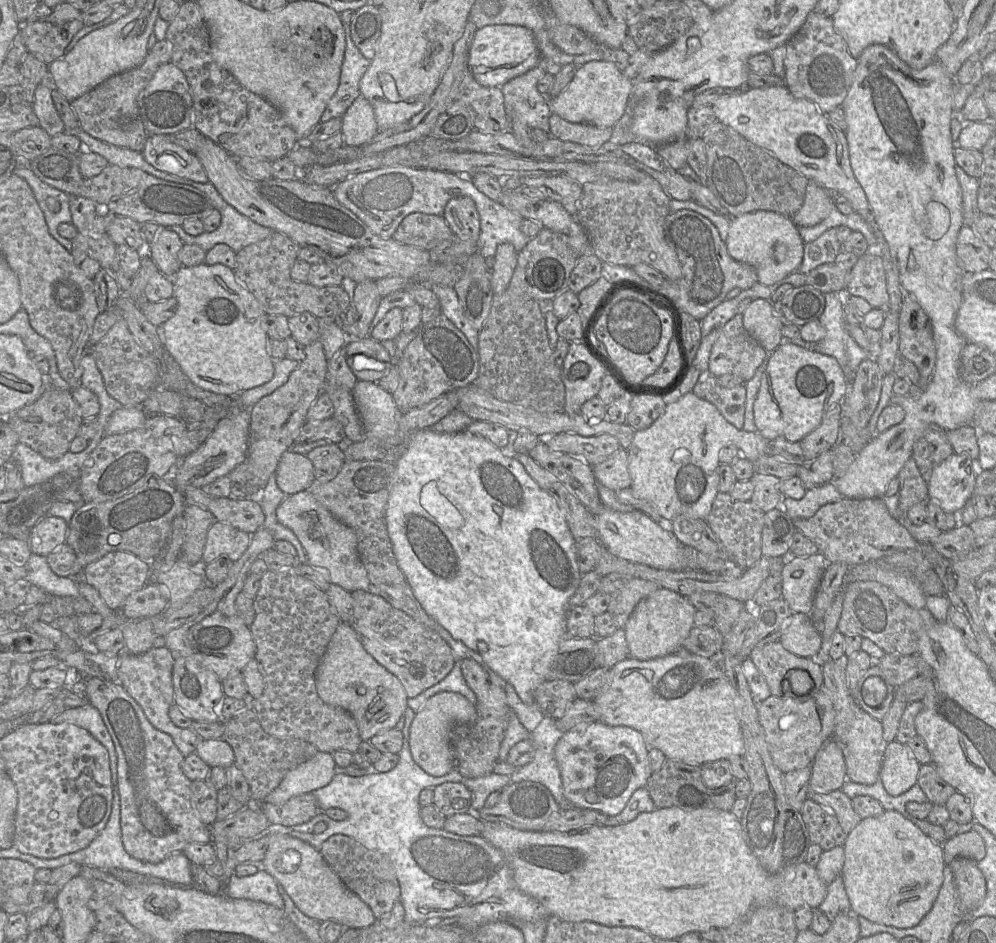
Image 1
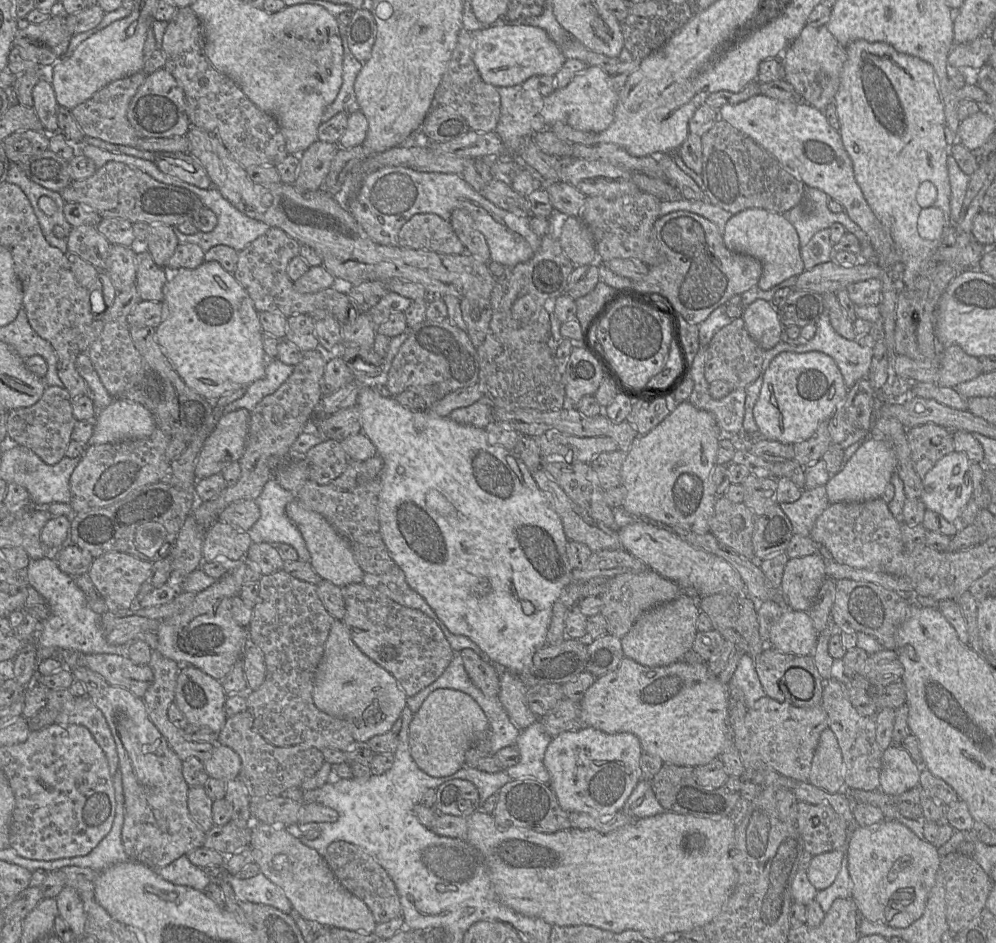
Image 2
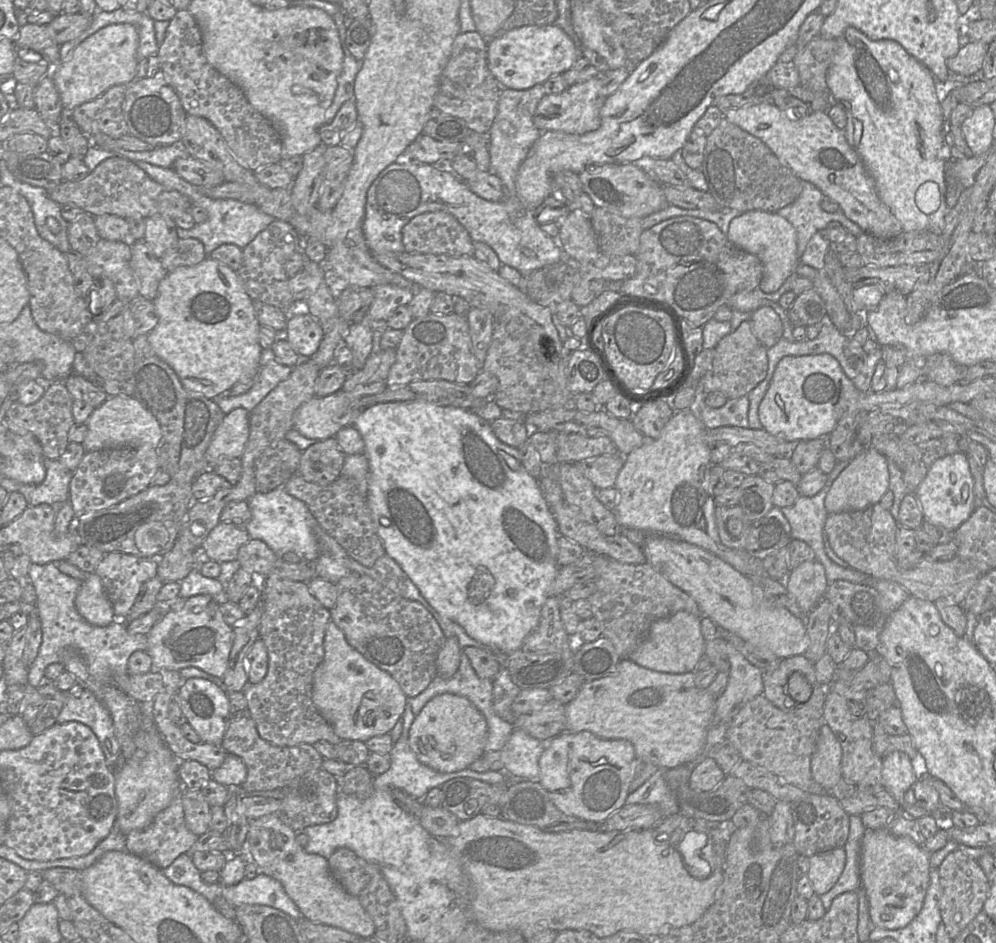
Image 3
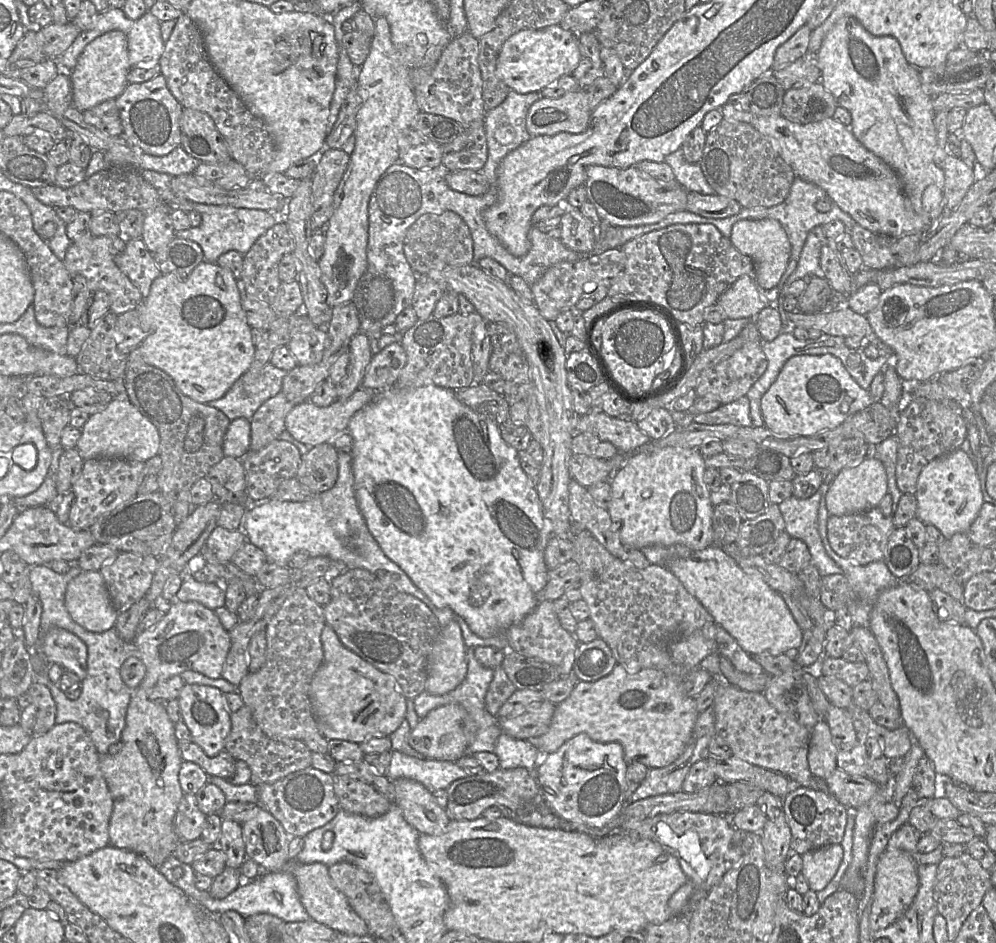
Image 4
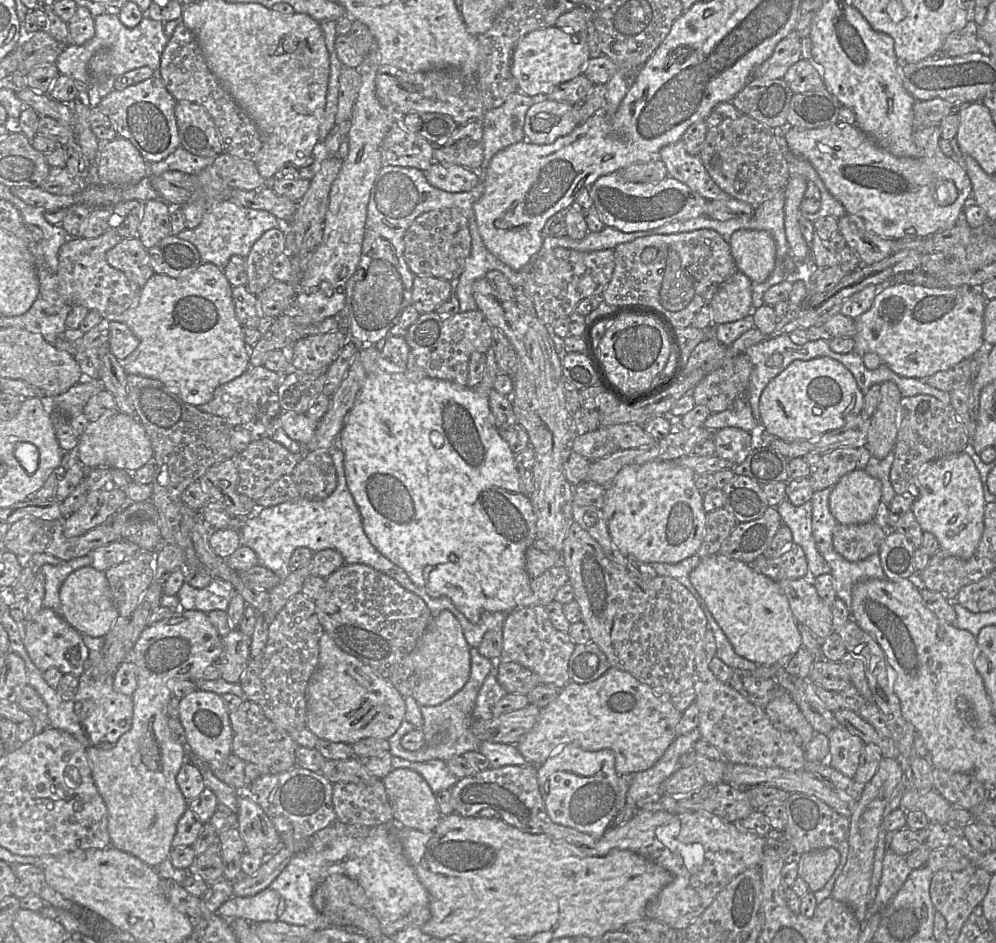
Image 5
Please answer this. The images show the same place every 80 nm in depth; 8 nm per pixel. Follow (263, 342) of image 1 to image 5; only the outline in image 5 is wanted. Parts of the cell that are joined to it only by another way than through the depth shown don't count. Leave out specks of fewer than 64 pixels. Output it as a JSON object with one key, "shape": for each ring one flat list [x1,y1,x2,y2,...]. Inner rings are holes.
{"shape":[[201,263,195,270,180,277,170,277,163,274,154,274,139,290,136,302,132,307,114,317,114,321,125,324,138,338,138,347,122,361,122,366,127,375,139,375,161,381,170,390,176,393,184,402,193,406,199,406,209,402,213,398,217,387,242,375,250,366,251,347,247,346,244,340,243,326,235,313,235,306,232,298,232,286,224,274,223,269,212,263]]}

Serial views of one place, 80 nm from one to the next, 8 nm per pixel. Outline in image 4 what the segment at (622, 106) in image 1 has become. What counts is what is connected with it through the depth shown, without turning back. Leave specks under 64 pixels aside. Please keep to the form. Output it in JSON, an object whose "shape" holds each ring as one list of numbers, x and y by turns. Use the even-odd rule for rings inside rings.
{"shape":[[585,88,559,98,541,96,527,112,526,130,531,137,559,132,578,134,588,127,591,113]]}

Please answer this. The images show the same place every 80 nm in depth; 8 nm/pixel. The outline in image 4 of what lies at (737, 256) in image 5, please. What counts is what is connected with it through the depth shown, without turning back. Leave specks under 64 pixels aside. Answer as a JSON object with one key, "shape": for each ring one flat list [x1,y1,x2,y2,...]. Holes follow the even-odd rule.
{"shape":[[740,220,732,227,730,241,739,252,753,260,755,281,758,286,766,290,777,286,787,268,791,254,788,235,777,220]]}

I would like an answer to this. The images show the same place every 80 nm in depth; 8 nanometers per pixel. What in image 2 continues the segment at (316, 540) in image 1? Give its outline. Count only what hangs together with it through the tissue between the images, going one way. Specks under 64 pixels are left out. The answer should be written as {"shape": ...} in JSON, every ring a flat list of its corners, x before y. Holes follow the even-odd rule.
{"shape":[[297,498,286,505,285,512,301,532,311,555,310,563,322,579,332,582,340,588,363,582,365,572,357,564,349,543,334,530,323,516,306,507]]}

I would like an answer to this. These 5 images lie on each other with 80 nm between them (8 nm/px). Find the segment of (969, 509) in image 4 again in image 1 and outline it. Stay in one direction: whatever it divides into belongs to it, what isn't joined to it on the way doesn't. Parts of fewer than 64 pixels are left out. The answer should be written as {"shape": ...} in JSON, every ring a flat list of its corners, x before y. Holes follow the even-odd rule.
{"shape":[[953,453,932,472,928,485,928,500,938,504,947,513,958,513,968,503,973,494,978,470,967,455]]}

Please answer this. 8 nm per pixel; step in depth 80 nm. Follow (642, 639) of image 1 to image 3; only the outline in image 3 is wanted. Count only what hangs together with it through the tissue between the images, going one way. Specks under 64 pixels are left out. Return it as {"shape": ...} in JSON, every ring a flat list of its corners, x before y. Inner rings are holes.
{"shape":[[678,611,671,616,654,621,645,638,628,658,640,666,655,671,672,674,693,671,705,650,705,638,700,630,700,619,689,612]]}

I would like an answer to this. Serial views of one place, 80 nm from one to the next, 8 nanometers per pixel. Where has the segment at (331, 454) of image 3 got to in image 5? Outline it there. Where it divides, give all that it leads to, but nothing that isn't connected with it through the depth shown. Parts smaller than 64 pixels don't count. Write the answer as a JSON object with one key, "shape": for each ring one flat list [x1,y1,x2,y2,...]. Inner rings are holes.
{"shape":[[324,449,305,452,291,476,299,491,298,498,305,498,310,501,319,501,327,498,333,493,337,484,336,470,330,451]]}

